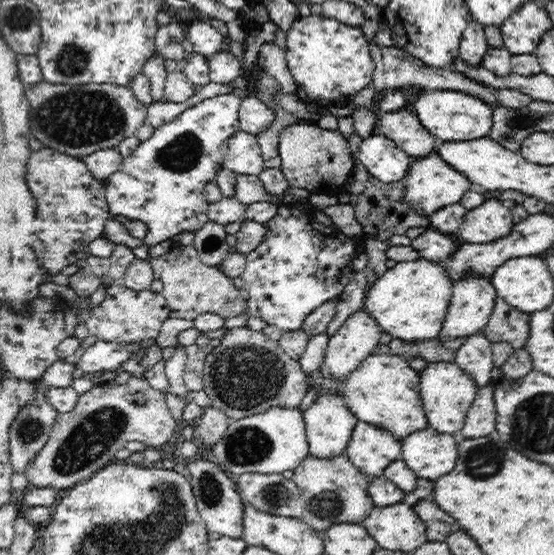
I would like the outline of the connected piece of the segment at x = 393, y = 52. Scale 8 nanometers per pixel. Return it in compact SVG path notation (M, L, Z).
M369 18L360 26L360 29L365 33L365 36L368 40L370 40L369 44L372 48L372 57L375 61L375 68L372 76L373 91L375 91L375 93L387 94L393 89L417 84L425 91L464 92L467 95L471 95L485 101L485 103L491 105L493 108L501 106L500 102L498 102L498 98L496 97L496 89L492 86L487 86L482 82L477 82L476 80L469 78L466 74L463 74L458 70L454 70L453 68L440 69L430 67L429 65L423 63L422 60L409 55L409 53L403 49L399 49L397 47L381 48L377 46L377 43L373 41L373 38L375 38L379 23L380 21Z

